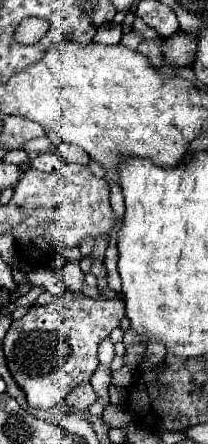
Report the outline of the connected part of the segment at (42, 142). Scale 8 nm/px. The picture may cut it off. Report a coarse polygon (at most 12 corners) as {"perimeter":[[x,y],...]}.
{"perimeter":[[46,136],[26,142],[26,152],[44,152],[50,146]]}

